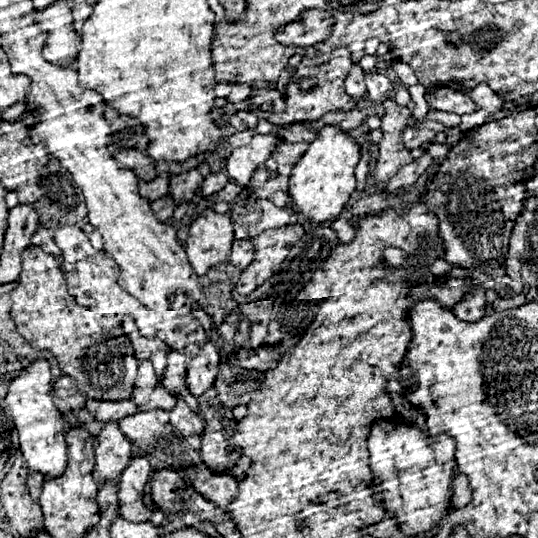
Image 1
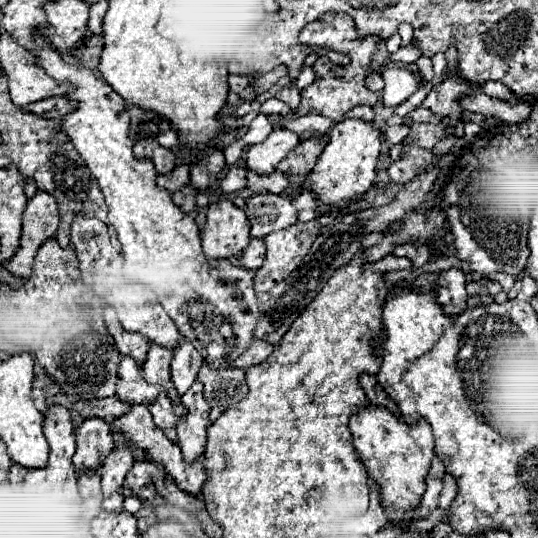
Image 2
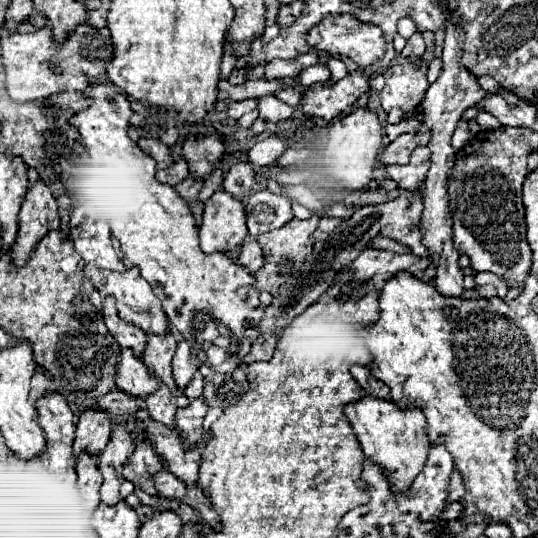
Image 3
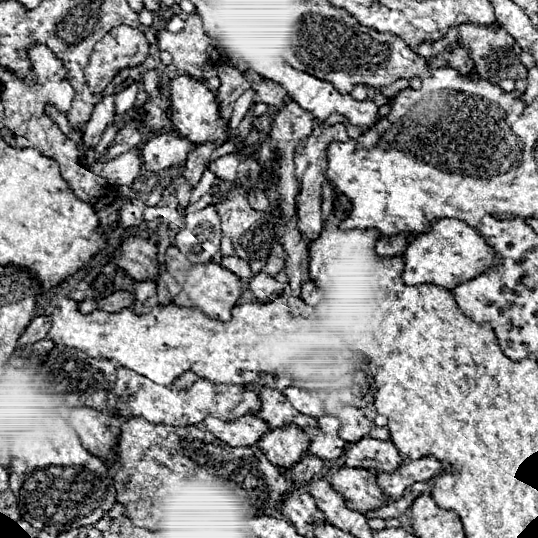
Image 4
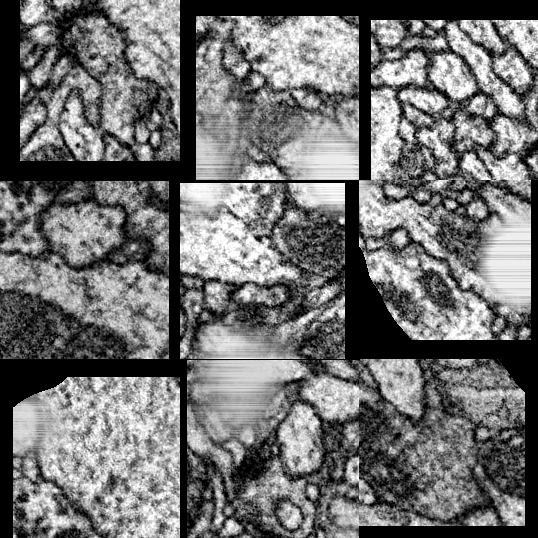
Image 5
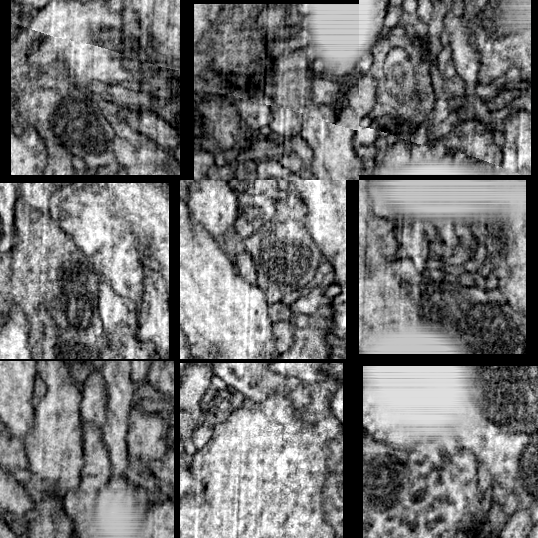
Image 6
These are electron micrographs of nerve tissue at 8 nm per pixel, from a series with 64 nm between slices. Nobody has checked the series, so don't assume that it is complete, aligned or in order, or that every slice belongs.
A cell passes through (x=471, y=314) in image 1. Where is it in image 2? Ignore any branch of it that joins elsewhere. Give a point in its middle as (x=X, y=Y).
(x=452, y=295)

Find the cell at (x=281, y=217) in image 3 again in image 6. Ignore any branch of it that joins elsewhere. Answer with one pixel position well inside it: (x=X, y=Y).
(x=254, y=211)

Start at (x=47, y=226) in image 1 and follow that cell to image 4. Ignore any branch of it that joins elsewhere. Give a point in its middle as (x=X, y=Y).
(x=45, y=376)

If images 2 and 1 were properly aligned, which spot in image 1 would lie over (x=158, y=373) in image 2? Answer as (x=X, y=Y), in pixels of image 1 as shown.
(x=176, y=372)

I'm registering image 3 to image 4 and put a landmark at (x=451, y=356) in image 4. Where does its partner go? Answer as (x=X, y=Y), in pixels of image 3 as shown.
(x=305, y=485)

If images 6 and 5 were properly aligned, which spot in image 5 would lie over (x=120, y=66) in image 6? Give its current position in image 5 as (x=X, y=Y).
(x=335, y=321)

